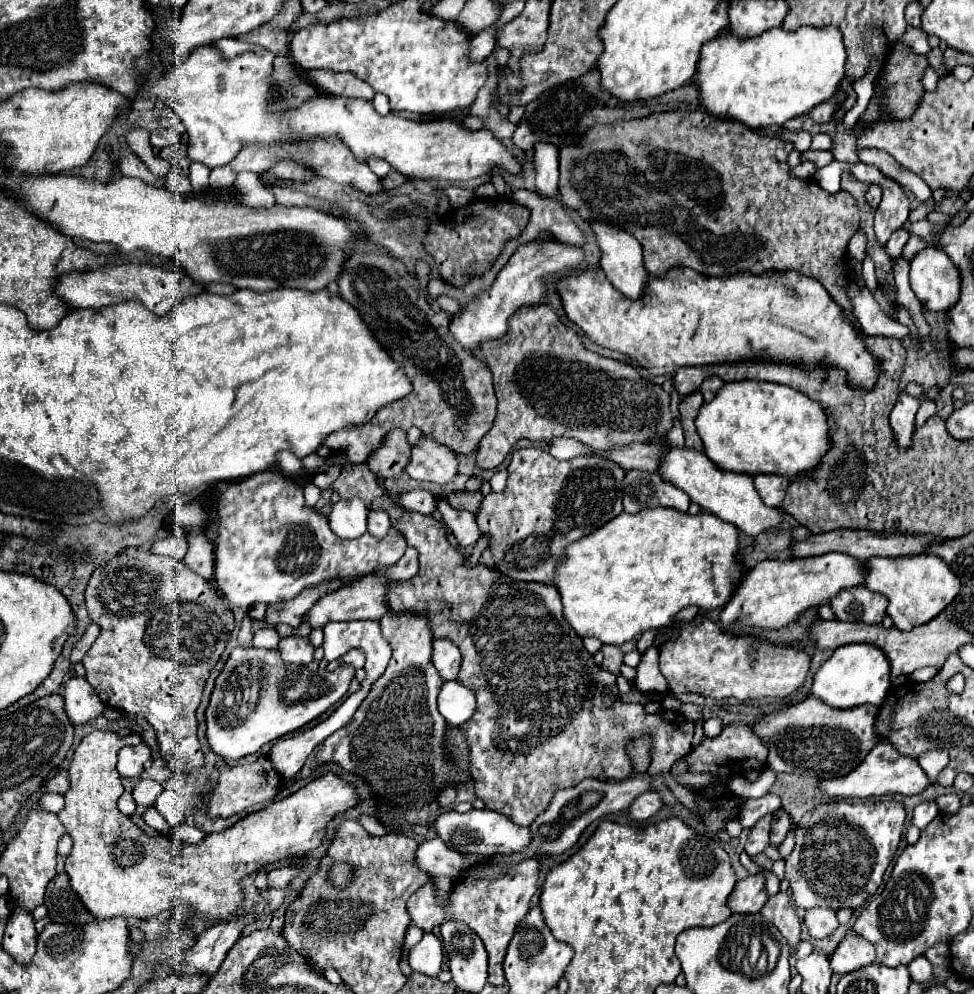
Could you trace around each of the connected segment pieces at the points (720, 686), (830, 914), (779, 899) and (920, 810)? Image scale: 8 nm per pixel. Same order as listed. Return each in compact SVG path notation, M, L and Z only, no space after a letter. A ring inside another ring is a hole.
M703 615L695 617L691 623L683 623L679 639L659 649L659 667L673 693L701 693L713 699L783 699L803 685L809 661L803 651L793 647L785 649L753 637L733 637L717 625L709 625Z
M809 909L805 913L803 923L813 939L825 939L839 927L839 921L833 909Z
M777 893L775 897L769 897L765 907L761 909L761 915L783 933L789 945L795 945L799 941L801 921L795 915L795 907L787 893Z
M923 801L913 809L913 825L917 825L919 829L927 827L935 817L939 815L939 807L935 801Z

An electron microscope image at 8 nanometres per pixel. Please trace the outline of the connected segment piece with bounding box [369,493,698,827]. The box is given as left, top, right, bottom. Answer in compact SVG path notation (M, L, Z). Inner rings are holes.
M385 493L383 497L379 499L373 499L373 503L369 505L369 509L381 509L389 515L391 519L391 527L397 529L399 533L403 533L403 537L407 537L407 547L413 547L417 549L419 553L419 573L409 579L409 581L403 581L403 583L391 583L387 587L387 605L391 611L405 611L405 613L419 613L419 615L425 615L429 619L429 625L433 629L433 639L449 639L453 641L459 651L461 651L461 657L463 657L463 663L461 663L461 671L459 671L459 677L457 681L465 687L469 687L475 697L477 697L477 709L473 713L473 717L461 727L465 733L467 733L467 741L469 741L469 773L471 773L471 779L475 783L475 793L477 797L481 797L485 801L487 807L491 809L499 809L501 813L505 813L513 823L517 825L528 827L533 823L536 817L543 812L553 799L553 795L561 789L569 789L577 783L581 783L583 779L587 777L593 777L593 779L599 779L599 781L623 781L627 777L633 775L633 761L629 761L629 755L627 755L627 747L631 739L643 735L643 731L647 731L651 735L651 762L647 769L647 773L655 779L659 775L665 775L665 784L671 789L675 798L687 807L691 812L697 812L698 808L694 800L693 794L680 786L673 776L671 776L671 767L689 753L691 749L691 739L693 739L693 723L685 721L685 717L679 713L679 711L667 711L667 709L661 709L659 713L653 713L653 715L647 715L643 705L639 703L623 703L619 701L617 697L617 687L615 687L615 675L613 673L605 673L595 661L593 661L593 655L589 655L587 651L583 651L583 643L581 643L581 637L577 637L577 633L573 633L573 627L569 625L569 621L565 621L565 615L563 615L563 605L561 605L561 597L559 597L559 591L553 587L553 585L541 585L541 583L525 583L525 581L513 581L511 577L503 575L501 571L497 569L491 569L491 567L485 567L481 563L477 563L475 567L469 567L467 565L467 557L455 549L449 541L447 541L447 535L445 535L445 529L443 525L431 517L431 515L421 515L421 513L415 513L415 511L405 511L397 505L395 497L399 493ZM605 687L613 687L613 693L617 697L617 701L611 705L611 707L603 707L601 703L601 689Z

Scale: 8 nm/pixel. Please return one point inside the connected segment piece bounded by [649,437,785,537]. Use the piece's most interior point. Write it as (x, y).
(731, 497)

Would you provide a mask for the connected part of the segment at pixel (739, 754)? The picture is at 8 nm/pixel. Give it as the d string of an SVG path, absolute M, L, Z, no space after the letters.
M729 725L715 739L705 739L697 745L689 757L687 767L699 773L713 773L727 765L729 761L747 759L753 767L763 769L767 757L767 747L749 729L749 725Z

